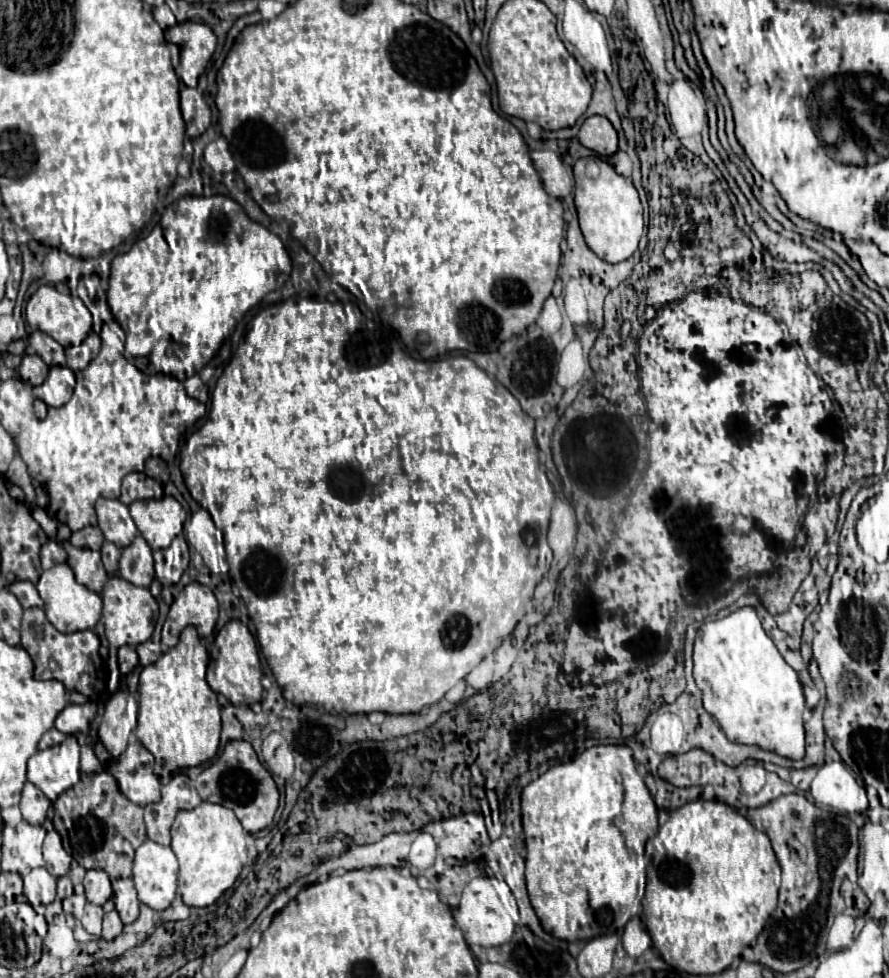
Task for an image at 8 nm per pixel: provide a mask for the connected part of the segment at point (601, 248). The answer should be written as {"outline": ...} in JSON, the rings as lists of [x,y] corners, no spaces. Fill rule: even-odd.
{"outline":[[[597,157],[579,159],[573,165],[573,173],[575,173],[575,207],[587,247],[607,263],[621,263],[629,259],[637,251],[639,239],[645,233],[643,207],[631,179],[621,177],[609,163]],[[585,163],[599,163],[599,175],[595,179],[585,175]]]}

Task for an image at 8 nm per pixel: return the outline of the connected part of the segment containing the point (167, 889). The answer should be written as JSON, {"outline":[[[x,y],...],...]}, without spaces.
{"outline":[[[147,839],[135,851],[133,881],[143,905],[155,911],[167,909],[175,899],[177,873],[177,857],[171,847]]]}

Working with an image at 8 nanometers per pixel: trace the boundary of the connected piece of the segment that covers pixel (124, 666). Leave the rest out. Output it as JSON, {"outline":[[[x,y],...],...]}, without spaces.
{"outline":[[[125,645],[123,649],[119,649],[119,671],[123,673],[123,675],[127,675],[127,673],[131,673],[133,671],[133,667],[137,665],[137,653],[129,647],[129,645]]]}

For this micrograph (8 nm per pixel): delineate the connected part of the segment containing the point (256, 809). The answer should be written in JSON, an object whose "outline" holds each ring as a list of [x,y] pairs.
{"outline":[[[229,741],[221,757],[215,759],[207,769],[203,769],[201,775],[195,779],[195,787],[203,801],[219,803],[233,809],[243,829],[249,833],[257,833],[271,825],[279,805],[277,785],[271,773],[259,763],[253,747],[247,741]]]}

